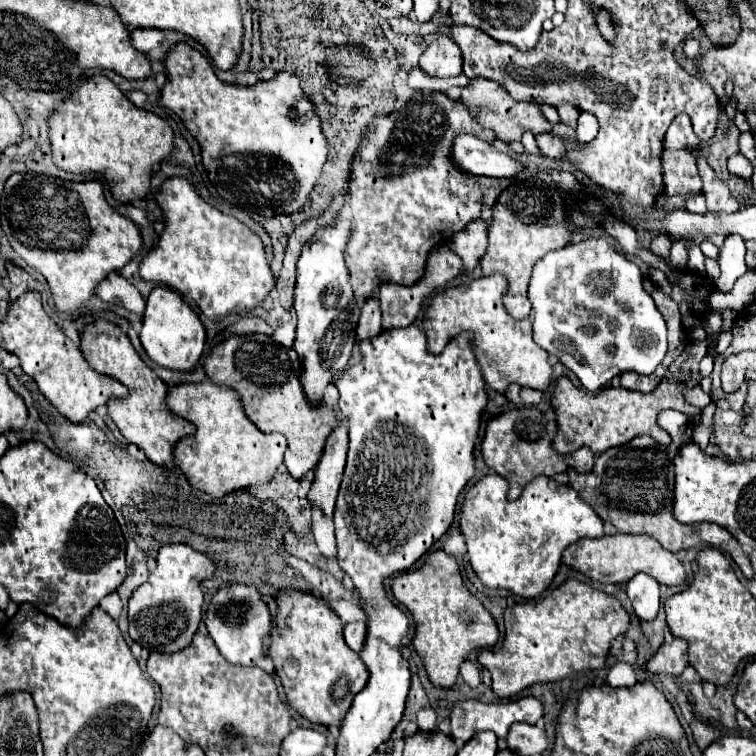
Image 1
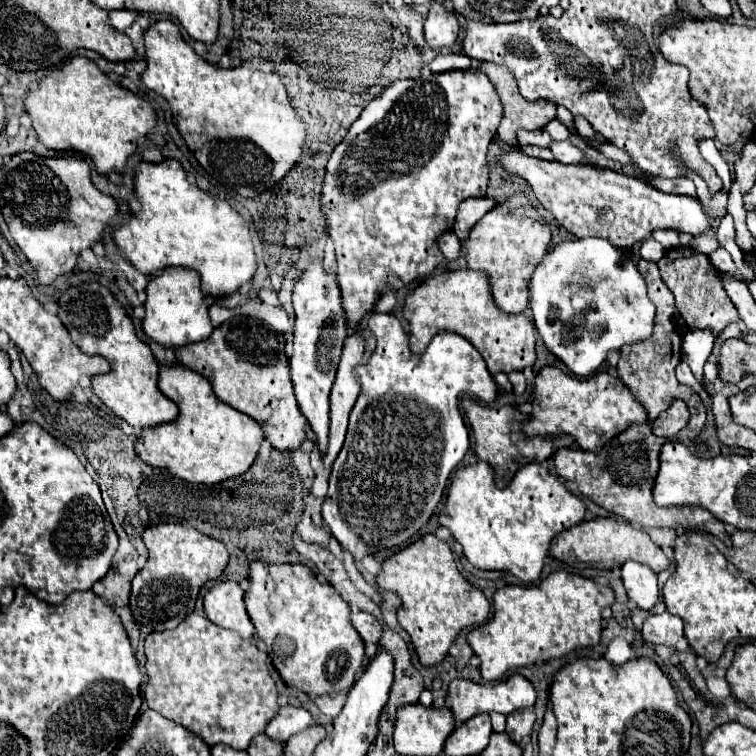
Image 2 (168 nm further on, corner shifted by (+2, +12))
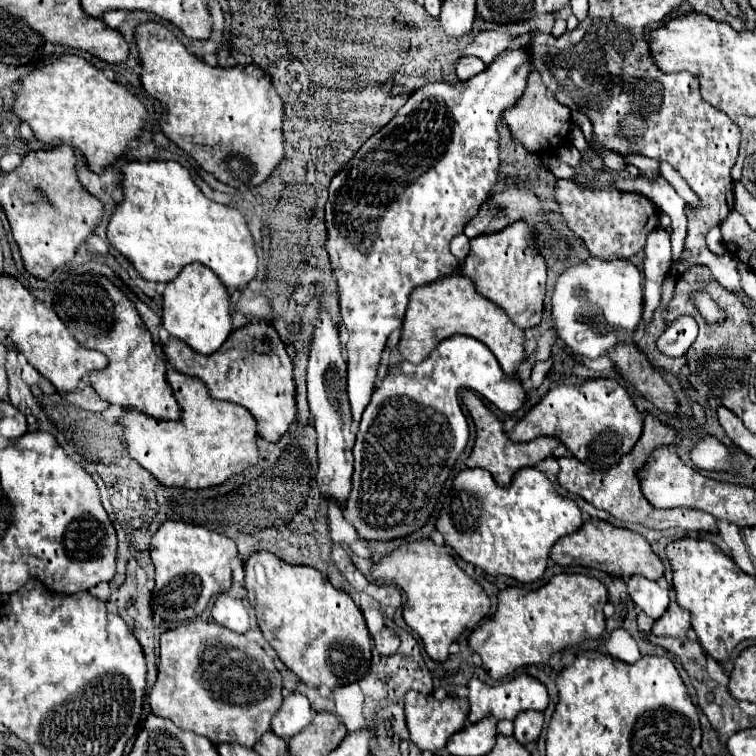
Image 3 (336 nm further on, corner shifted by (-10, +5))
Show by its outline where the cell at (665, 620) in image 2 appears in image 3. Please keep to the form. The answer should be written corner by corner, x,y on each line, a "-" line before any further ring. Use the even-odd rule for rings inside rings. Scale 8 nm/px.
670,601
668,611
654,621
652,633
654,635
672,635
672,637
684,637
686,629
690,627
690,613
682,607
678,607
676,601

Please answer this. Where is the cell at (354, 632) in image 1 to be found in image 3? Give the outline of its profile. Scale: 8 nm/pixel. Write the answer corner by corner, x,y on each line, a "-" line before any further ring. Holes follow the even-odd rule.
386,627
382,629
380,633
374,635
374,643
376,643
376,649
382,653
382,655
394,655
400,647
400,637
396,635
394,629

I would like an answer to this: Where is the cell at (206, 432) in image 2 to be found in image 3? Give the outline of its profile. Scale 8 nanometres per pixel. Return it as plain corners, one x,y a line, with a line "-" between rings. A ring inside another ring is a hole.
168,369
168,383
176,395
180,405
178,421
156,421
138,411
124,411
124,437
128,445
128,453
136,459
146,471
150,471
162,485
166,487
188,487
188,489
204,489
212,485
220,485
232,475
244,471
246,467
258,461
256,447
256,421
254,417
240,405
230,401
216,401
208,395
202,381
182,375
176,369

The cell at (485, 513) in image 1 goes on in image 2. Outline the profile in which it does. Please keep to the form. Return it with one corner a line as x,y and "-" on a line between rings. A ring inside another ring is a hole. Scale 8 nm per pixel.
476,462
468,468
460,468
454,474
454,480
448,490
446,506
440,514
440,524
450,528
452,536
462,544
464,554
470,564
474,564
480,570
504,570
514,574
518,580
532,584
538,580
542,568
544,568
544,558
550,552
552,540
562,532
568,530
570,526
576,526
584,520
586,516
586,504
582,498
574,496
566,486
562,484
560,476
554,476
548,472
546,466
542,464
526,464
520,468
514,476
514,480
504,488
496,488
494,484
494,468
488,462

